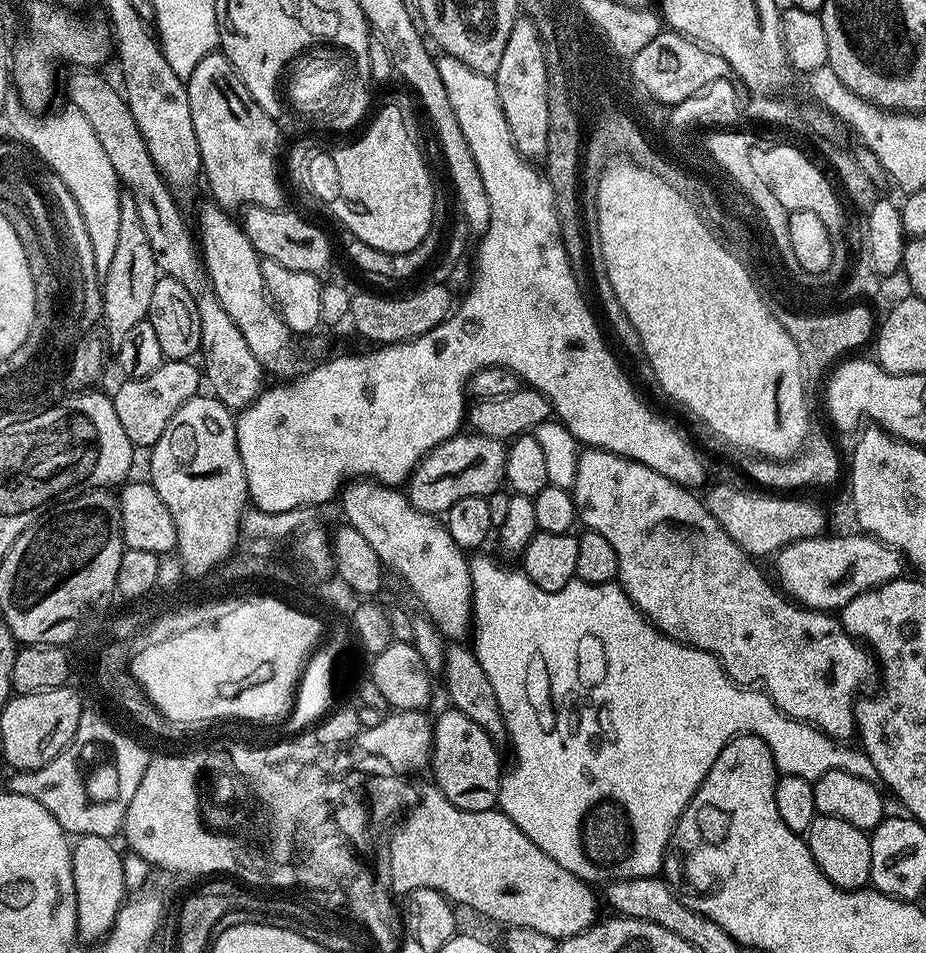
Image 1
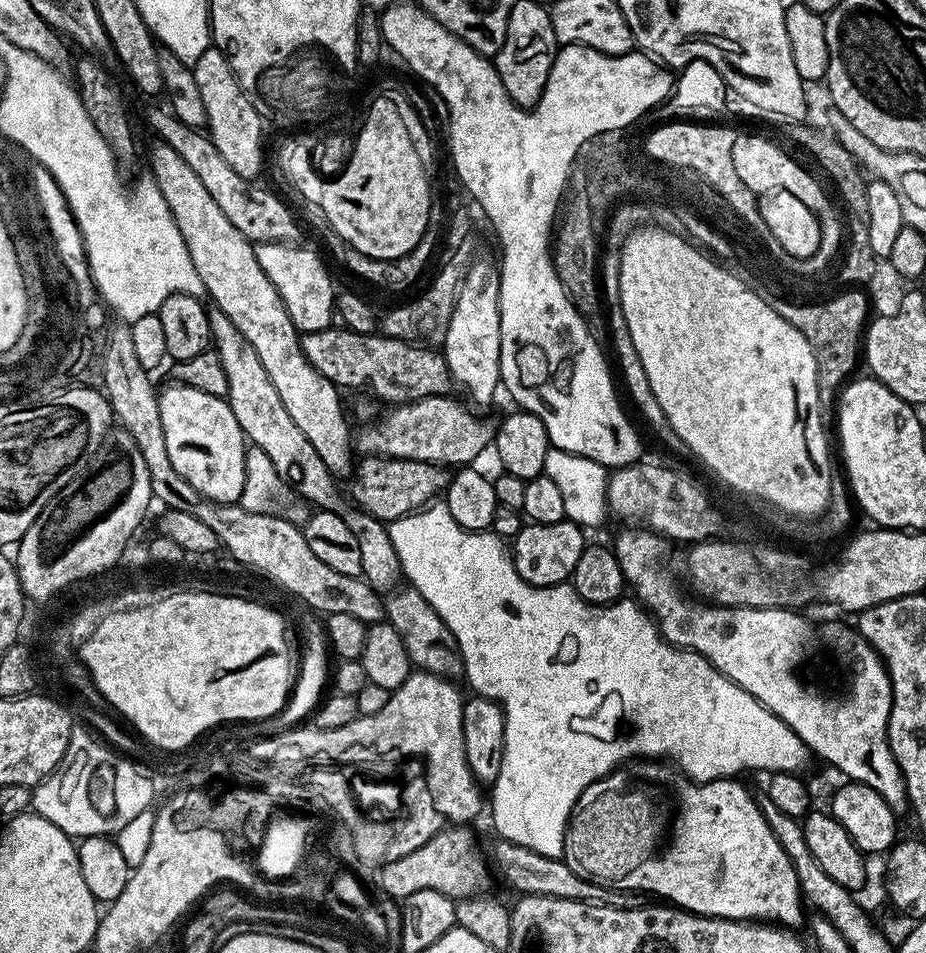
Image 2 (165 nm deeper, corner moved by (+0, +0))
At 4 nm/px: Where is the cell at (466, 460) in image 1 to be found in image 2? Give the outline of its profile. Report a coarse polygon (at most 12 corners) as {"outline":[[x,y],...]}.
{"outline":[[365,455],[351,499],[383,522],[447,489],[439,464]]}

